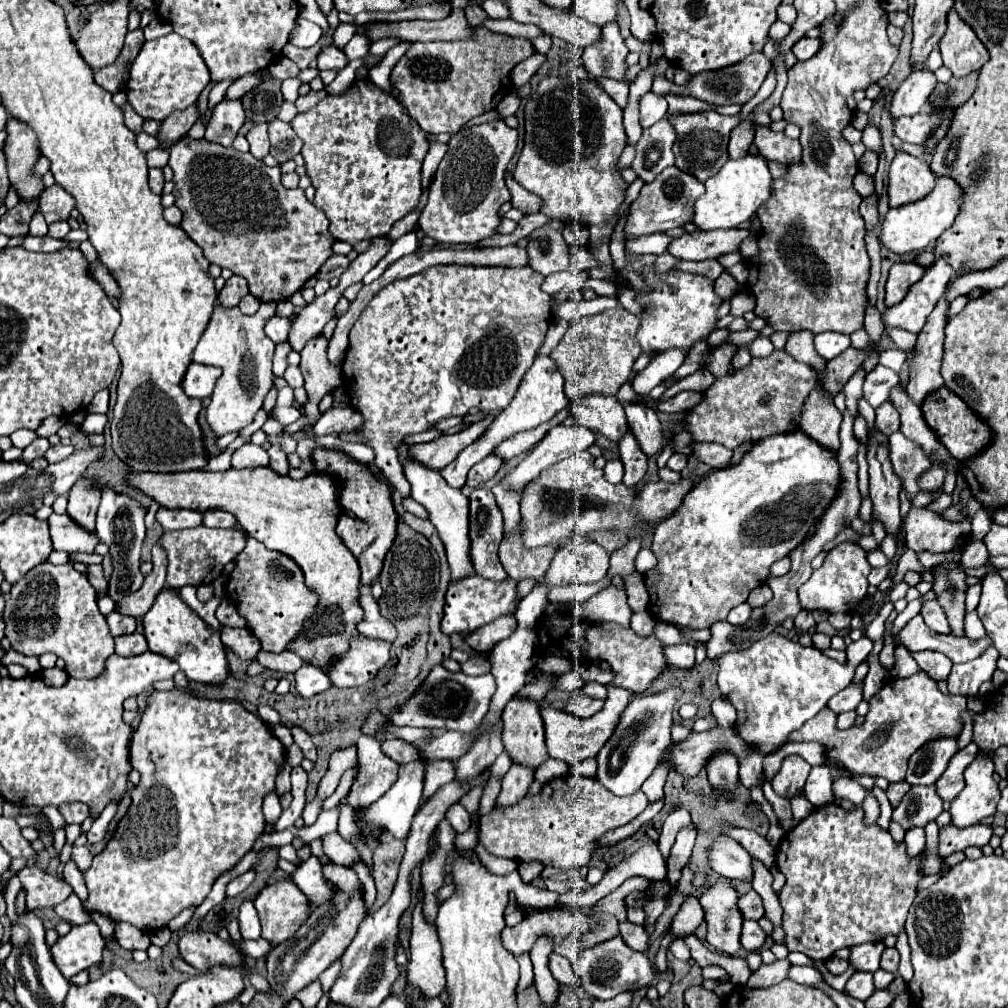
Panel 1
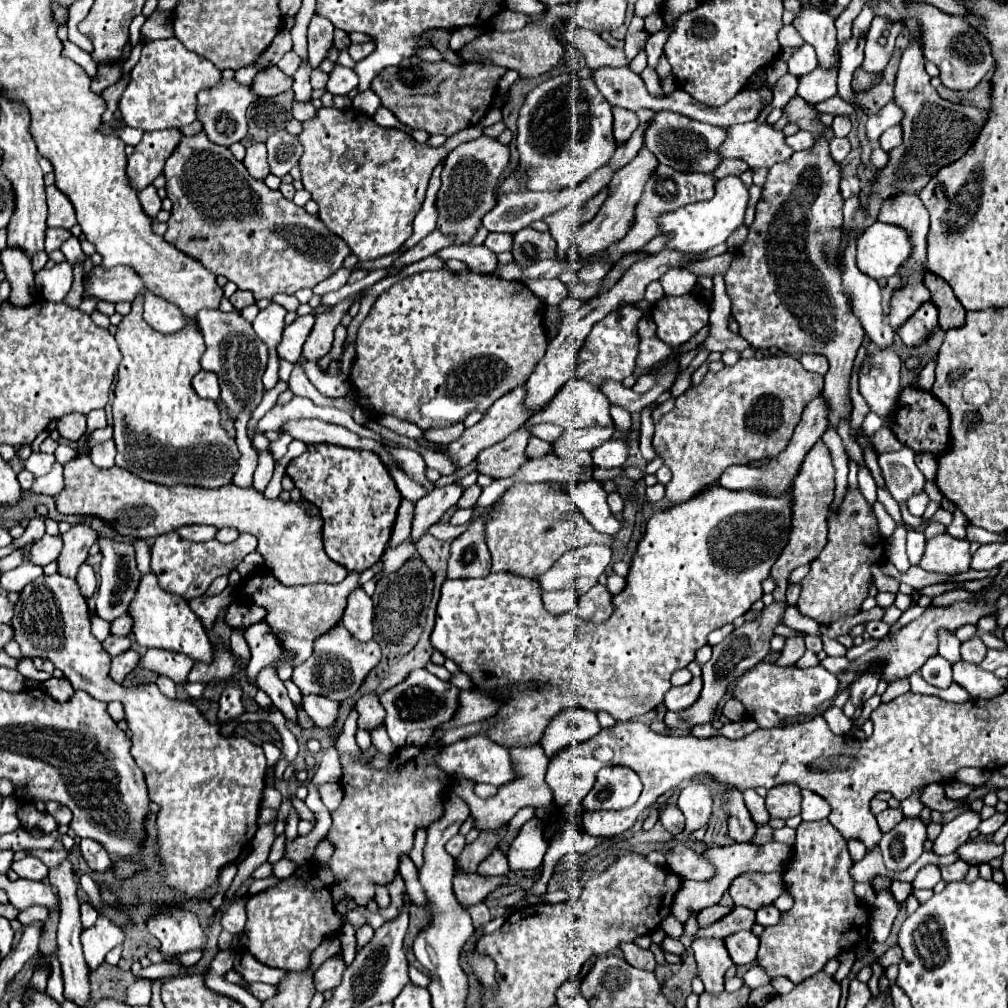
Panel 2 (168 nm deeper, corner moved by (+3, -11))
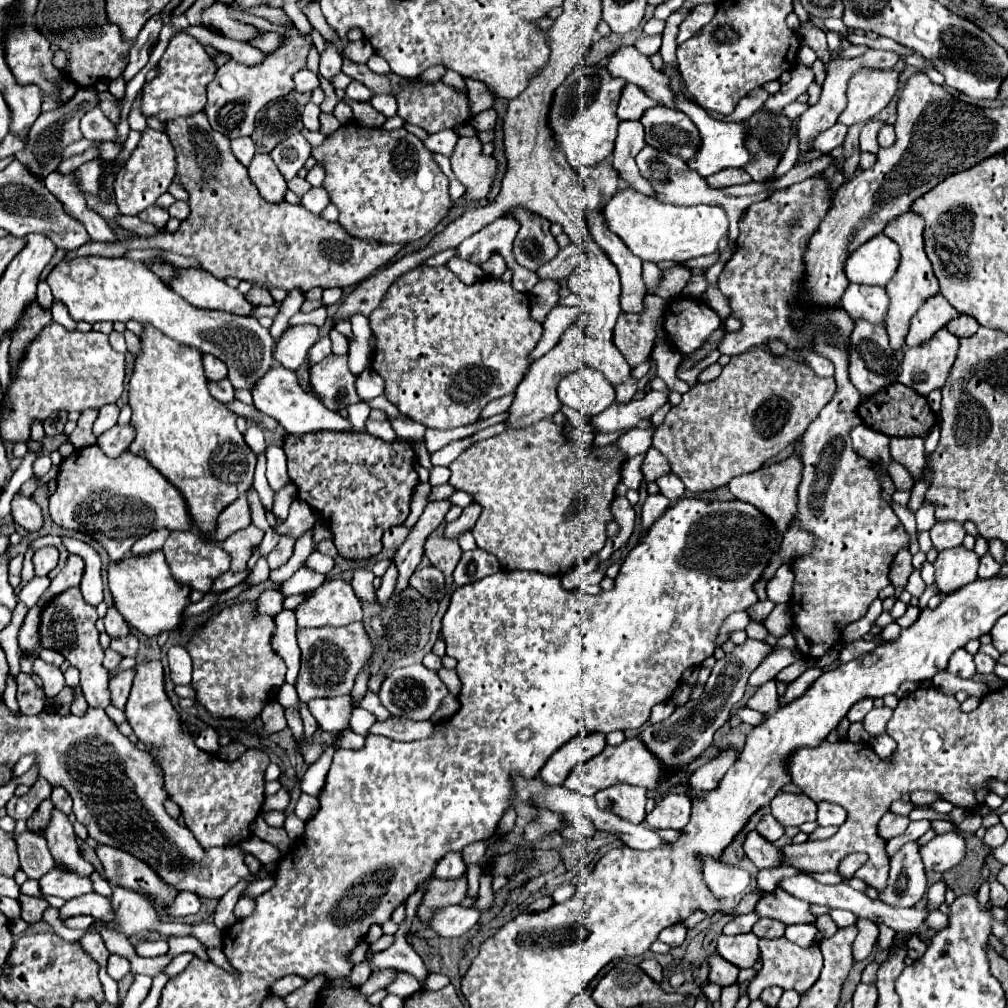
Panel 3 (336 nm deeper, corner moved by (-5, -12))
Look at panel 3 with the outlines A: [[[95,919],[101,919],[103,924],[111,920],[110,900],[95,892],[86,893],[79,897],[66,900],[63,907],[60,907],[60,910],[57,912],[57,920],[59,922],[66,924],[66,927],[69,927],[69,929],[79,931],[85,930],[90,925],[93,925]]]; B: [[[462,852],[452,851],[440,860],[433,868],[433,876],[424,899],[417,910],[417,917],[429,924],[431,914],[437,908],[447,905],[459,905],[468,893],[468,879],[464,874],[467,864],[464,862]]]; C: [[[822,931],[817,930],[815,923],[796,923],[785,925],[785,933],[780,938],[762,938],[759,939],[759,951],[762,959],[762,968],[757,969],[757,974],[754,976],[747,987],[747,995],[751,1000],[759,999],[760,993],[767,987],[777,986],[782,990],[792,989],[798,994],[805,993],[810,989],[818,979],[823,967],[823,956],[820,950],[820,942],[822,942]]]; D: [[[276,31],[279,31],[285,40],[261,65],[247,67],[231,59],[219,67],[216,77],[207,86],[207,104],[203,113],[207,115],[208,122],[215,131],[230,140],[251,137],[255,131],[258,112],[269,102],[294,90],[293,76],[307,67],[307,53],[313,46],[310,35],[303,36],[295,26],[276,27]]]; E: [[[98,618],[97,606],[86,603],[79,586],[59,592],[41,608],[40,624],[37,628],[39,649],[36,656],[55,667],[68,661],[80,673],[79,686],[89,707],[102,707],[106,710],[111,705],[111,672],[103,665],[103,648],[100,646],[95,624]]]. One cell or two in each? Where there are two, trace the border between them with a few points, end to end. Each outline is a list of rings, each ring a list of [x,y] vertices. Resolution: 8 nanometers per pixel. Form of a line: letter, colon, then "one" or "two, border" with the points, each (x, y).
A: two, border (94, 919), (91, 914), (80, 914), (70, 917), (65, 923)
B: two, border (463, 874), (460, 873), (453, 878), (435, 878)
C: two, border (817, 930), (812, 941), (803, 946), (784, 936)
D: one
E: two, border (39, 649), (41, 647), (49, 647), (57, 651), (65, 660)

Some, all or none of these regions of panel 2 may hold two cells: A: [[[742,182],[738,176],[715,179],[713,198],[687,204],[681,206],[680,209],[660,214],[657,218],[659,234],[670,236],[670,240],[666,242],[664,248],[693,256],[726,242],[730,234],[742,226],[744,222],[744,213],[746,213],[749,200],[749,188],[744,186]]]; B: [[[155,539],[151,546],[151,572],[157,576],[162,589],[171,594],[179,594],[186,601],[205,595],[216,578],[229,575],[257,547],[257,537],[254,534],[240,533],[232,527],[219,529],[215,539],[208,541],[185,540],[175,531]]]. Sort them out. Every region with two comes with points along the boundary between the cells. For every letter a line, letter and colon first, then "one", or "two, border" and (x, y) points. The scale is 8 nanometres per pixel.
A: one
B: two, border (240, 533), (234, 540), (227, 543), (215, 539)

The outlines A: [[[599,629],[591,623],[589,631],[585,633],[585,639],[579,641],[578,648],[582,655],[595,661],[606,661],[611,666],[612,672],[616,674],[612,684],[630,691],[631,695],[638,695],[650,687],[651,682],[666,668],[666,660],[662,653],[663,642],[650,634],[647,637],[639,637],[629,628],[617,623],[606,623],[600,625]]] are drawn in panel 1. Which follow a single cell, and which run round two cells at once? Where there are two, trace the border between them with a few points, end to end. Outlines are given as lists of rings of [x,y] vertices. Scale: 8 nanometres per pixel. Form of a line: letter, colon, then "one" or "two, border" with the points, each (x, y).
A: one

